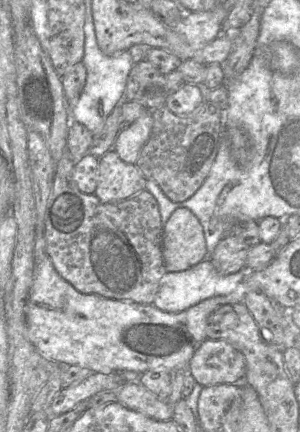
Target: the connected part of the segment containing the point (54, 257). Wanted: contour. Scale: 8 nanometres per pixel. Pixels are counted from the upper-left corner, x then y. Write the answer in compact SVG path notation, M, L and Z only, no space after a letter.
M66 151L55 165L55 174L44 221L44 235L46 240L46 252L50 257L56 271L69 282L76 290L83 294L98 294L106 298L117 300L129 300L140 304L152 304L160 286L162 277L167 272L163 259L163 224L159 212L159 206L154 196L144 189L132 197L119 202L103 203L95 194L84 194L76 186L73 179L73 169L76 161Z

